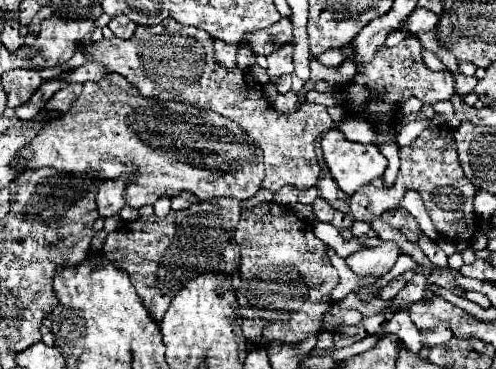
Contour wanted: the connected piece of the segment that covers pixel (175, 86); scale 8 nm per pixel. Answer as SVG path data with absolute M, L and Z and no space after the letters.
M168 17L160 25L154 25L154 27L140 25L138 29L140 33L136 33L128 41L122 41L116 37L100 39L100 41L84 41L78 45L78 49L82 49L88 61L96 61L104 65L106 71L126 77L130 85L134 85L144 97L152 97L160 101L182 101L186 105L194 105L200 109L212 109L224 117L234 119L256 141L256 145L264 153L264 165L266 165L266 177L262 181L264 189L278 191L284 185L294 185L298 189L310 189L316 185L320 177L320 167L318 167L318 159L314 153L314 141L334 125L326 107L316 105L316 103L304 103L294 113L274 111L272 105L264 101L262 85L252 75L252 69L256 67L256 55L244 43L238 45L236 69L224 69L218 65L218 59L214 57L214 37L210 37L206 31L200 31L198 27L184 27L176 23L172 17Z

